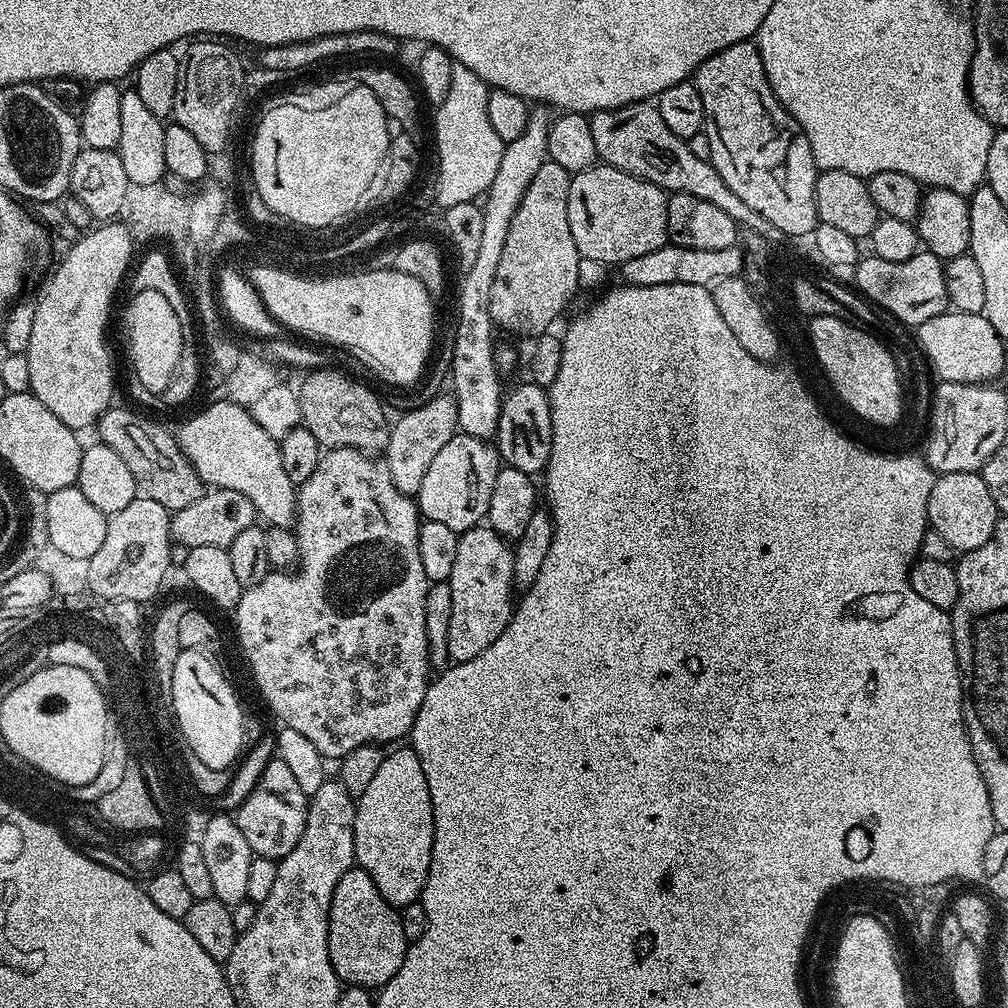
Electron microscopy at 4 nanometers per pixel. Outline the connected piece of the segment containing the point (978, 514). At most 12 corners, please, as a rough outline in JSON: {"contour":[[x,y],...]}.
{"contour":[[980,472],[937,475],[928,523],[957,553],[998,519]]}

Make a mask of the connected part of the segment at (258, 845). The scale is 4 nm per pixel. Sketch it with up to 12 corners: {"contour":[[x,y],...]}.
{"contour":[[272,759],[234,812],[252,855],[279,862],[309,797]]}

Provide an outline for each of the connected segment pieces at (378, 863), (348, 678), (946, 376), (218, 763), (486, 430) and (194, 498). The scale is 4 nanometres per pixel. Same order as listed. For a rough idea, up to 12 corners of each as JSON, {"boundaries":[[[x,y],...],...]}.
{"boundaries":[[[411,747],[356,800],[355,863],[397,910],[430,874],[434,810]],[[329,448],[295,570],[240,593],[269,710],[329,761],[430,683],[417,501]],[[949,310],[915,339],[945,384],[1004,372],[1005,341],[981,313]],[[180,651],[173,708],[190,750],[232,768],[244,712],[206,652]],[[533,103],[482,200],[482,246],[463,273],[452,340],[457,429],[491,441],[501,373],[490,293],[510,222],[548,158]],[[113,406],[99,443],[169,513],[198,502],[204,479],[160,424]]]}

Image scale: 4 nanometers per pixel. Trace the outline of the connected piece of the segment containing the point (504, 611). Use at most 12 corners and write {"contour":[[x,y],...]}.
{"contour":[[492,528],[459,533],[447,584],[449,661],[512,621],[514,562]]}

